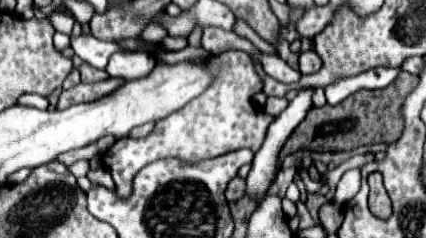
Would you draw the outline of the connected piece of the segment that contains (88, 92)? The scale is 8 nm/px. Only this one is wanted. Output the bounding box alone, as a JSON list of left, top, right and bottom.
[57,77,125,109]

